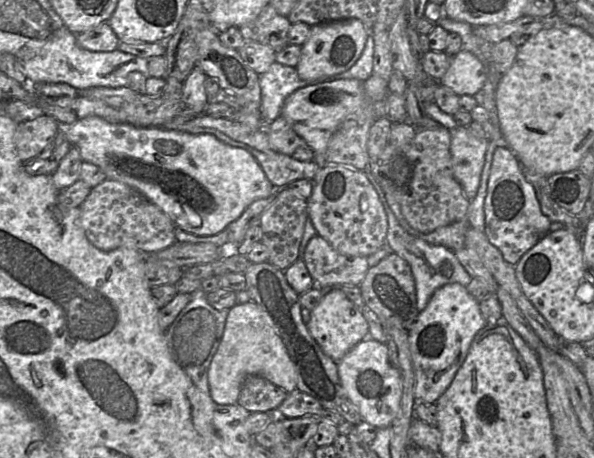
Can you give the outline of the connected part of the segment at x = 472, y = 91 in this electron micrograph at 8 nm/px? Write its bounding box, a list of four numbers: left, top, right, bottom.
[439,50,487,96]

